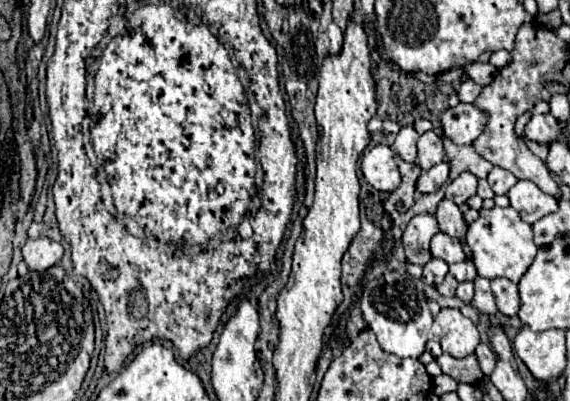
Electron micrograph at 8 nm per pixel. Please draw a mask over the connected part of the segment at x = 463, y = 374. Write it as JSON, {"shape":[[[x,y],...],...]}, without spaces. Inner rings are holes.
{"shape":[[[440,355],[436,357],[442,373],[454,377],[458,383],[470,383],[470,385],[478,385],[480,379],[484,377],[480,371],[480,365],[476,365],[476,357],[468,355],[464,359],[456,359],[452,355]]]}

